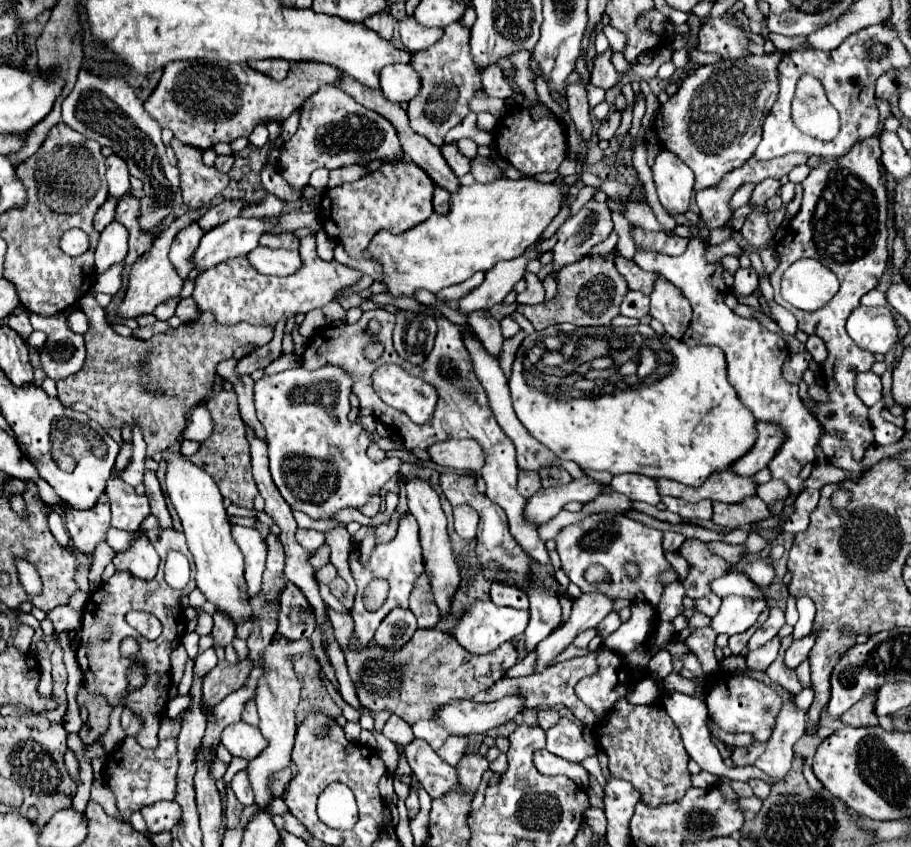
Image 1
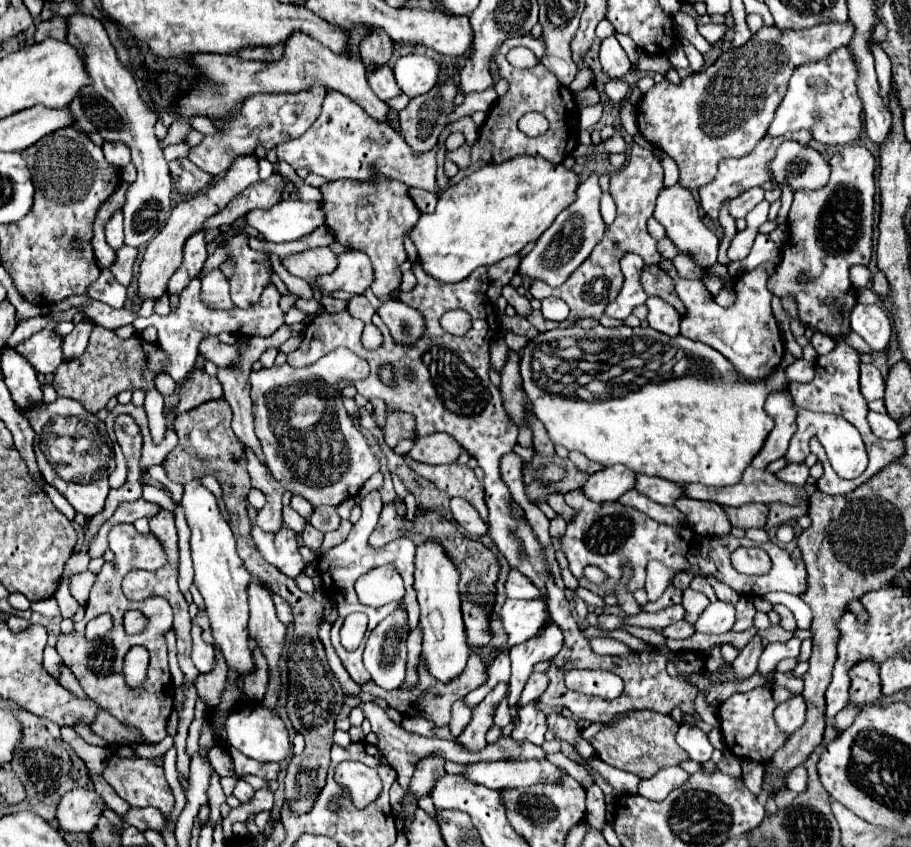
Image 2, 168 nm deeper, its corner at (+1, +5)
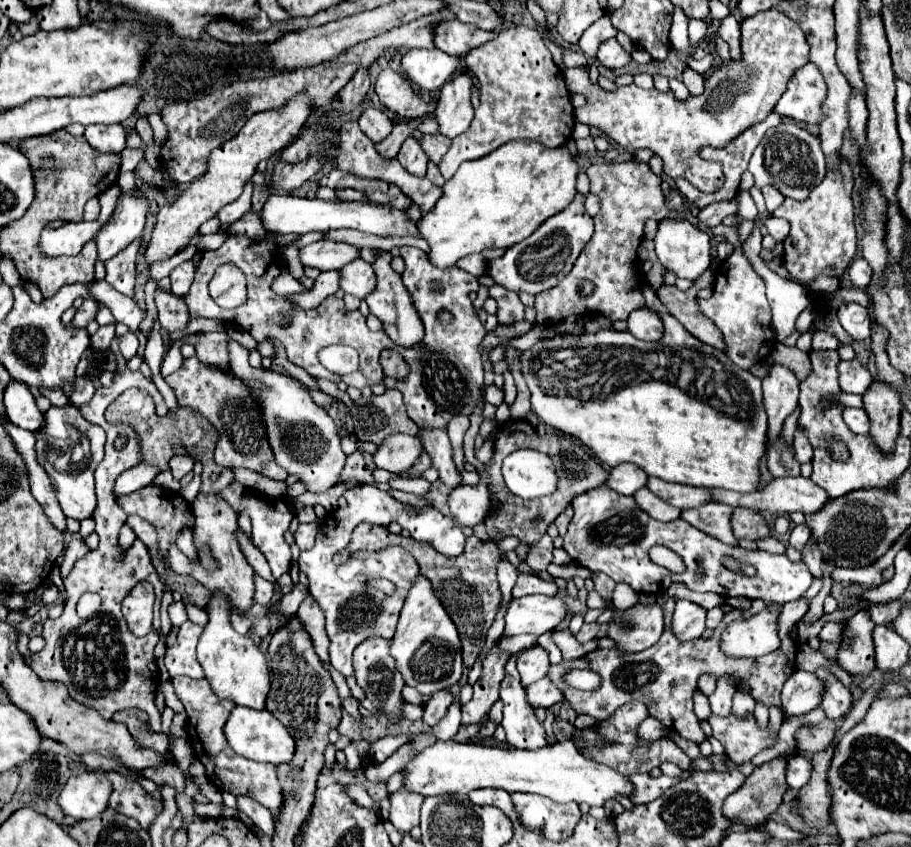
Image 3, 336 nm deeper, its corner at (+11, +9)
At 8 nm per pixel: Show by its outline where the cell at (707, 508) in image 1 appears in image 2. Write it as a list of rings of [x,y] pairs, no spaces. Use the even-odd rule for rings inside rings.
[[[681,497],[673,505],[687,515],[689,525],[699,535],[725,535],[731,529],[731,523],[727,521],[719,503]]]

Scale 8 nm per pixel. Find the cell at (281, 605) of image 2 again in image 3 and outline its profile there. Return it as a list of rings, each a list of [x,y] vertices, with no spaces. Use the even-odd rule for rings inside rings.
[[[255,575],[253,581],[255,581],[253,601],[259,603],[259,605],[267,605],[271,601],[271,597],[273,597],[273,585],[269,581],[265,581],[263,577],[259,577],[259,575]]]

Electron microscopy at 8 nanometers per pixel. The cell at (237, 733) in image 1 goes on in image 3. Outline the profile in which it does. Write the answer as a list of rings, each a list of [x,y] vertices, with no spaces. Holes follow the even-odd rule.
[[[235,707],[233,715],[229,717],[229,723],[225,725],[225,737],[229,739],[229,745],[233,747],[233,751],[237,751],[239,755],[251,761],[281,765],[281,763],[289,763],[295,755],[293,735],[289,735],[289,731],[273,715],[269,715],[269,711]]]

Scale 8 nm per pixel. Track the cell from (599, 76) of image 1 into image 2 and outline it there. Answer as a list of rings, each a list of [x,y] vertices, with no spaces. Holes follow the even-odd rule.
[[[615,37],[603,39],[601,51],[599,51],[599,61],[601,61],[603,73],[611,79],[621,79],[631,69],[631,61],[627,59],[627,53],[621,49],[621,45]]]

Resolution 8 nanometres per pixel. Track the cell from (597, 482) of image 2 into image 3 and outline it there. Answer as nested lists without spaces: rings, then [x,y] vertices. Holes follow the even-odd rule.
[[[621,463],[609,471],[609,479],[605,481],[607,487],[613,487],[621,495],[635,495],[641,487],[647,485],[649,475],[641,471],[637,465]]]

